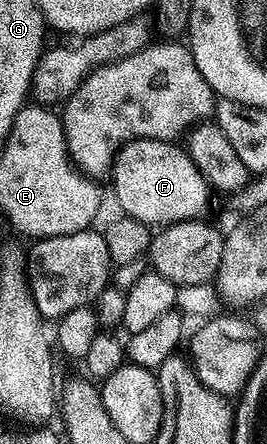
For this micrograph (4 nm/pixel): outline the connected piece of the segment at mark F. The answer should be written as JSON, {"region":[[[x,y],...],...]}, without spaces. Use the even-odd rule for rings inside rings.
{"region":[[[136,138],[133,142],[121,147],[113,159],[111,179],[113,178],[113,194],[121,205],[122,215],[139,220],[150,228],[164,228],[176,222],[191,222],[206,217],[205,209],[209,206],[211,187],[204,176],[197,171],[188,149],[176,141],[164,142],[158,138]]]}

